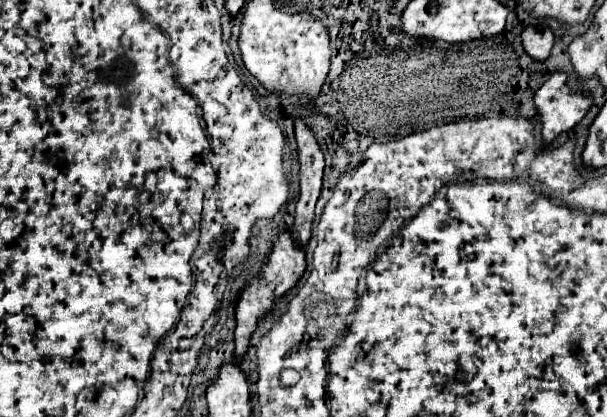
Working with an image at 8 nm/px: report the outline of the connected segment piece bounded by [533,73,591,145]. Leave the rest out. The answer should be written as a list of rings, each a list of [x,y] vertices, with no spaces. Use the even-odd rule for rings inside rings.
[[[555,73],[535,91],[533,101],[543,125],[543,145],[549,145],[559,133],[569,131],[573,125],[577,125],[591,105],[587,97],[573,93],[565,81],[565,73]]]

